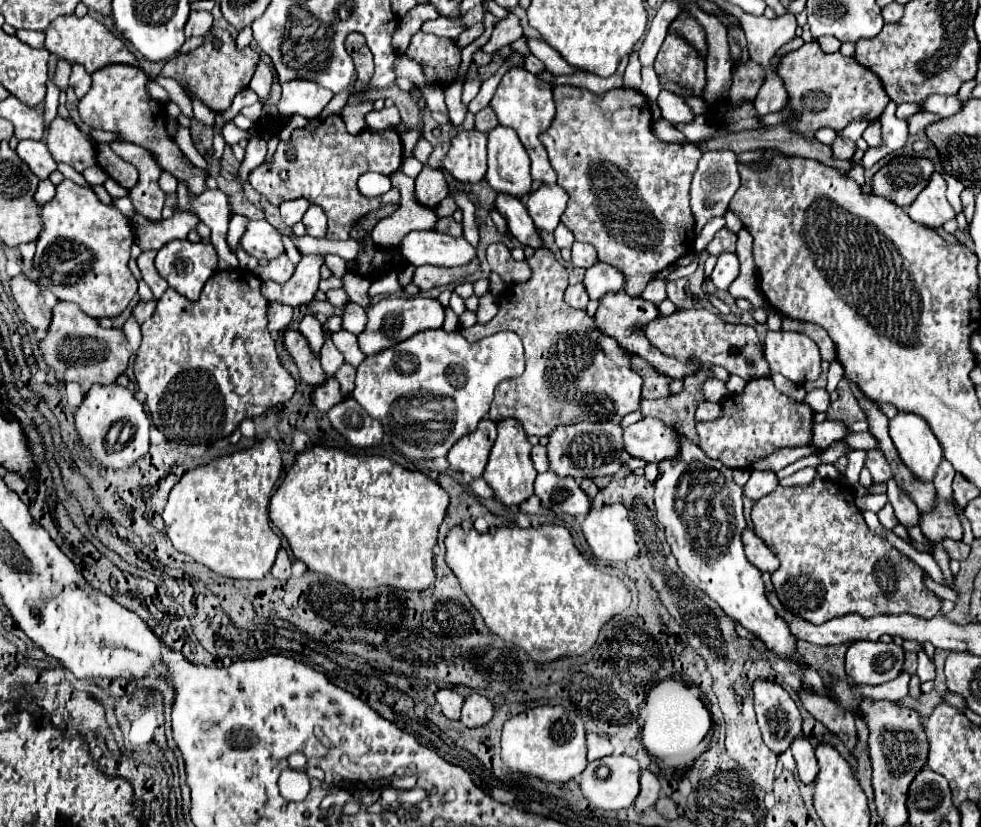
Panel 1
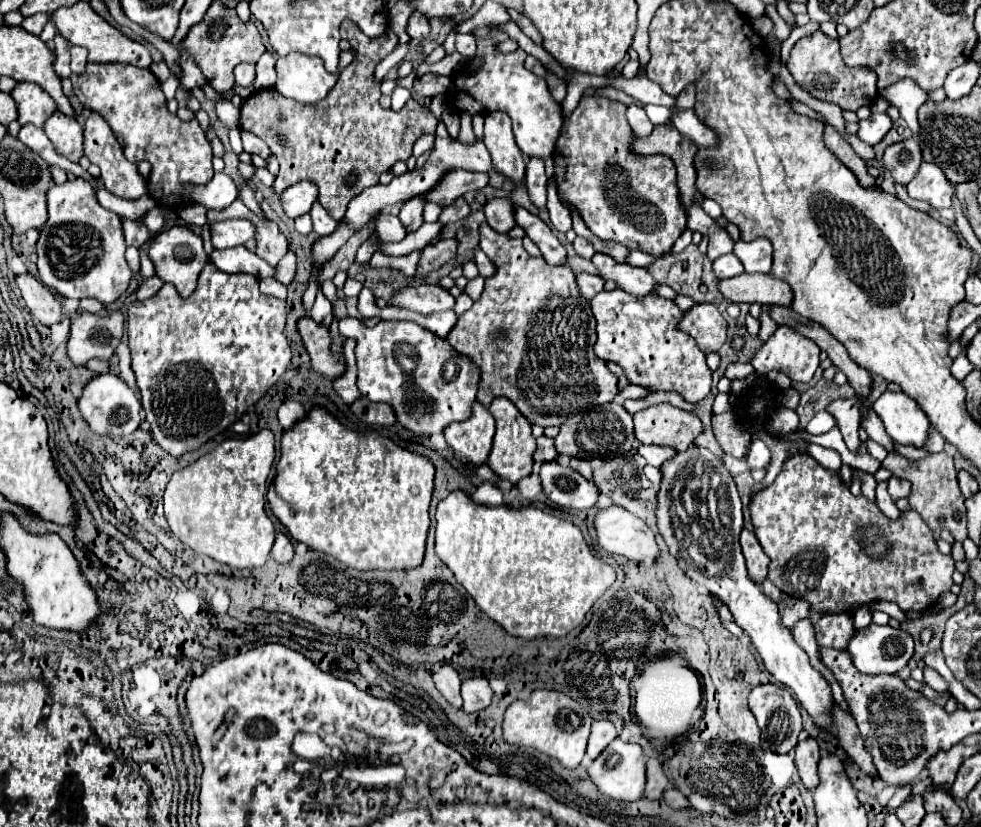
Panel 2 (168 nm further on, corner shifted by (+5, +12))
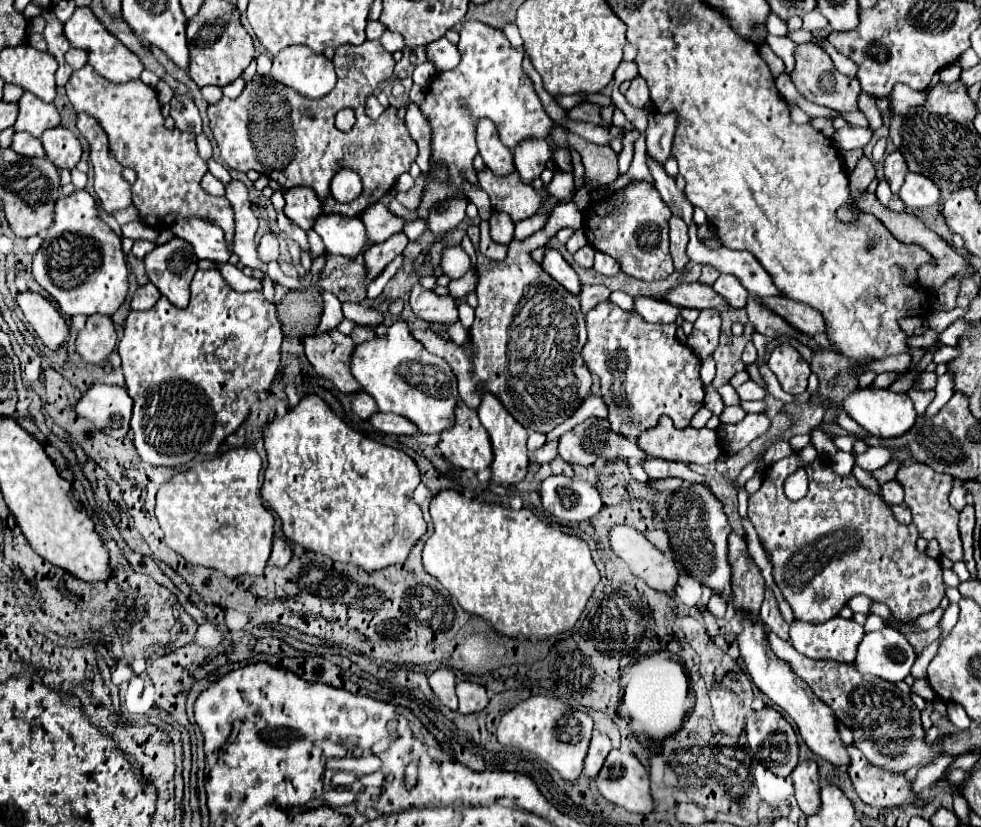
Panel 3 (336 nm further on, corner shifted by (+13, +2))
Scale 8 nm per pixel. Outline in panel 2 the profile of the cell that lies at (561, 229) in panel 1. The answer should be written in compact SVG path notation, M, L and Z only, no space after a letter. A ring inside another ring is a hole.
M549 179L549 189L547 189L547 211L551 215L551 223L557 231L567 233L571 229L571 213L569 209L559 201L557 197L557 189L553 185L553 179Z

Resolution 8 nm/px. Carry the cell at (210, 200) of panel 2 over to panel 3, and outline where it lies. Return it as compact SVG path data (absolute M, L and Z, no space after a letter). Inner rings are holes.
M207 171L205 177L201 179L201 187L203 187L209 195L225 195L223 183L221 183L217 177L213 177L209 171Z

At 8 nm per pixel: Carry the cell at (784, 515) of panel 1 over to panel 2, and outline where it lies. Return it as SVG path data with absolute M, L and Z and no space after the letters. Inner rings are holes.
M795 455L785 461L777 479L751 495L749 503L755 535L769 555L769 579L783 593L805 599L813 611L839 613L853 605L871 603L877 599L893 601L903 611L925 611L937 603L939 595L953 585L953 559L941 555L933 537L933 531L915 511L905 511L897 521L887 519L879 507L867 501L863 495L851 495L849 487L839 473L823 469L811 455Z

